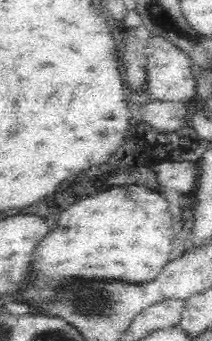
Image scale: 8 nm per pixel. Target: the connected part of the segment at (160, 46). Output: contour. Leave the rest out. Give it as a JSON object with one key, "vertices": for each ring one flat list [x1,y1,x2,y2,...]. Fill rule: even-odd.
{"vertices":[[152,36,145,49,146,63,146,100,193,101,196,92,196,79,190,56,176,47,169,39]]}

